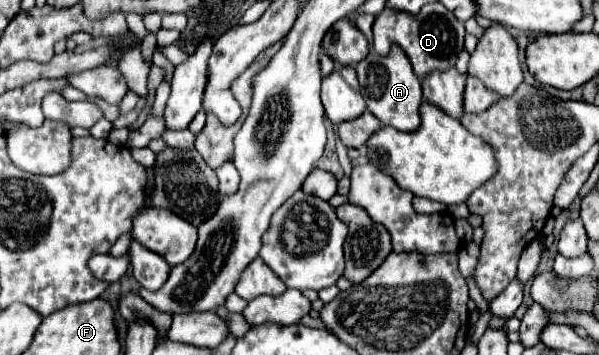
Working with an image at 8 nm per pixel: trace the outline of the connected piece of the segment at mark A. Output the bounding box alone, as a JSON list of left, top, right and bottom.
[357,46,421,132]

